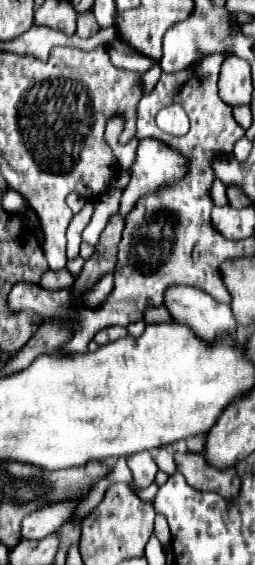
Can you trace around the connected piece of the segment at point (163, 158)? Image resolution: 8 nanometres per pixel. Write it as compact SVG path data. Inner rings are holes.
M155 139L139 141L135 163L129 169L131 179L121 193L119 213L125 217L141 195L155 193L155 189L161 185L175 183L185 173L185 167L187 159L183 159L181 153L173 151L165 143Z

